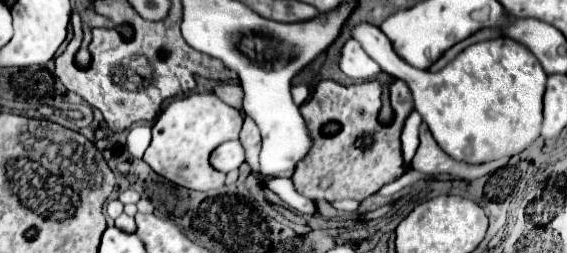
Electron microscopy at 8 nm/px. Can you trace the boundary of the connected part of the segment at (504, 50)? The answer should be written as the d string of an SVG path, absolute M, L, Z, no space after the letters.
M360 23L354 29L354 39L360 41L364 51L388 75L408 83L422 121L428 125L440 149L456 157L456 161L480 165L512 157L540 135L546 73L538 59L514 39L498 37L470 45L436 73L414 69L402 61L394 53L388 37L370 23Z

